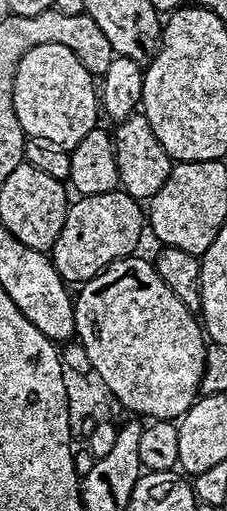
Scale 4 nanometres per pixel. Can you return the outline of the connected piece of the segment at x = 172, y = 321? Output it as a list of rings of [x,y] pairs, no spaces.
[[[139,257],[117,260],[78,287],[79,294],[77,290],[73,298],[77,342],[88,353],[92,370],[101,376],[115,402],[132,410],[135,413],[132,415],[147,420],[178,420],[200,397],[199,385],[209,342],[200,319],[169,292],[169,284],[161,280],[154,265]]]

